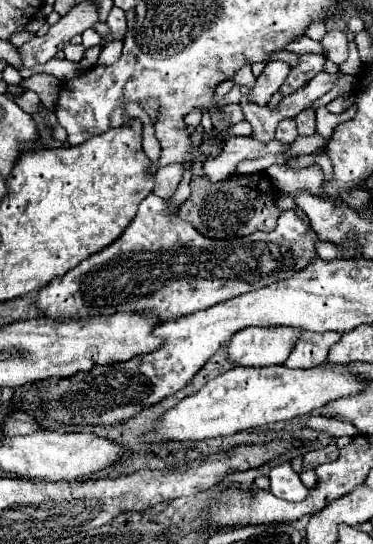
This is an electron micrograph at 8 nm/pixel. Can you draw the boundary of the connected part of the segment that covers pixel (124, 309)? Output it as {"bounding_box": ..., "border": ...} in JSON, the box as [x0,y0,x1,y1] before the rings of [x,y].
{"bounding_box":[34,161,316,321],"border":[[[186,161],[186,173],[172,195],[170,201],[158,199],[156,195],[148,195],[140,207],[136,217],[130,221],[126,231],[106,249],[90,255],[82,263],[78,263],[72,271],[68,271],[62,277],[52,279],[44,289],[38,291],[34,305],[38,311],[42,311],[44,317],[54,321],[66,321],[66,319],[90,319],[100,315],[114,315],[114,313],[148,313],[156,315],[160,321],[178,319],[182,315],[190,315],[194,311],[200,311],[204,307],[212,307],[220,301],[232,299],[234,295],[242,295],[246,291],[254,291],[258,287],[266,287],[274,281],[288,279],[294,275],[294,271],[306,267],[312,257],[316,257],[314,251],[314,239],[316,233],[304,225],[294,211],[282,211],[278,217],[278,225],[270,233],[252,233],[246,237],[234,237],[234,239],[210,239],[198,233],[188,221],[180,219],[176,215],[176,209],[182,205],[182,201],[190,195],[190,165],[192,161]]]}

